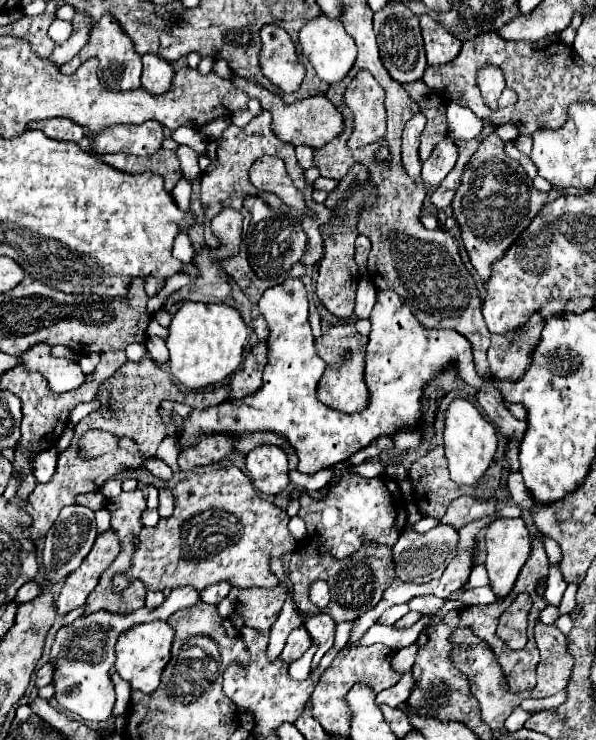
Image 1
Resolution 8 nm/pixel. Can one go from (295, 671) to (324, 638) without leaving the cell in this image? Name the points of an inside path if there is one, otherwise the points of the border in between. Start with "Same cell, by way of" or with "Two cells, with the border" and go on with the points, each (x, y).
Two cells, with the border (313, 644), (316, 644), (316, 646), (318, 646), (317, 652), (313, 657), (313, 667)

